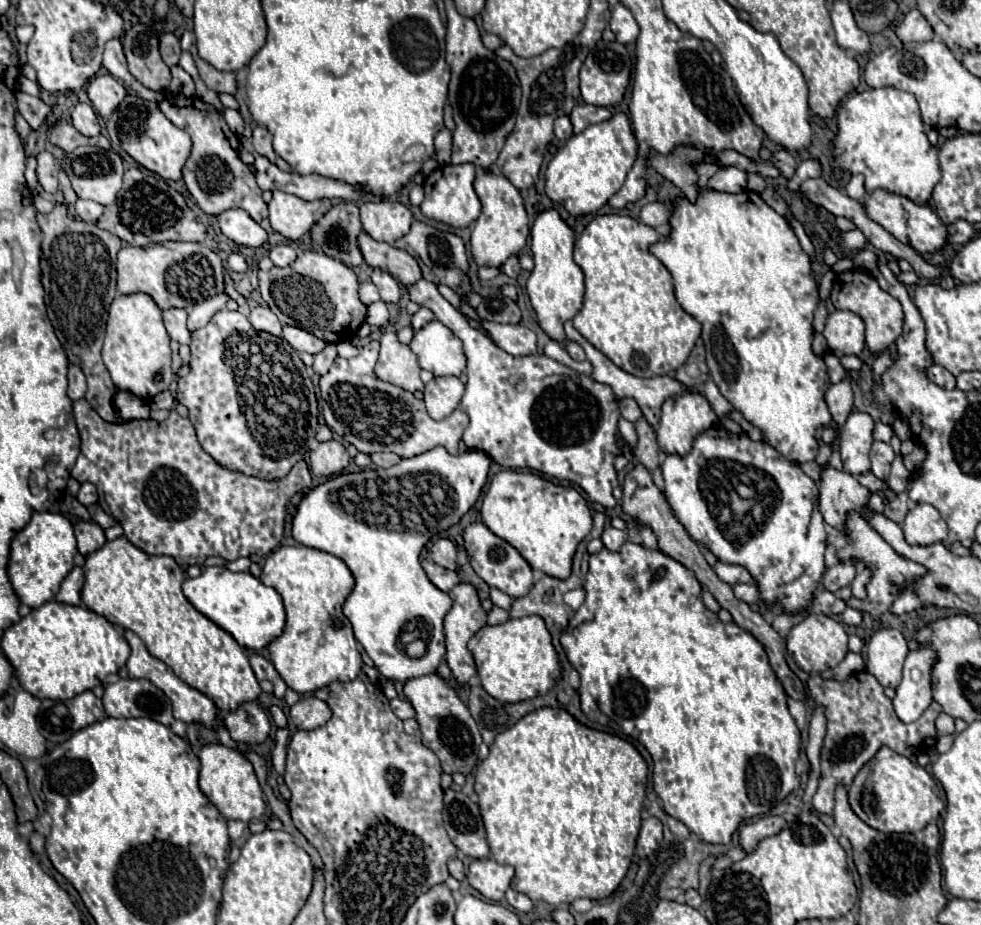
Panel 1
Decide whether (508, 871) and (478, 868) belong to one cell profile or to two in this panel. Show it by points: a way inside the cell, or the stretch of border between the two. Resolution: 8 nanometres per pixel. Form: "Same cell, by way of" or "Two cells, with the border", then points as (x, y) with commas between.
Same cell, by way of (497, 880)

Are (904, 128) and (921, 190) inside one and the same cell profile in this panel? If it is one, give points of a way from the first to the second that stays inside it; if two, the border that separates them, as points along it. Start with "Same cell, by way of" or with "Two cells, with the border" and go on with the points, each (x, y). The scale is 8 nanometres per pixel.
Same cell, by way of (916, 170)

